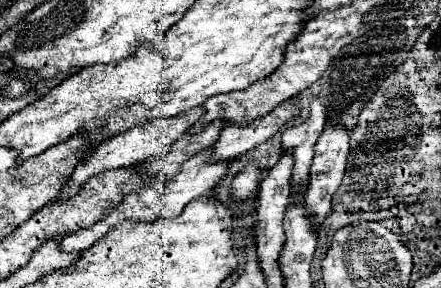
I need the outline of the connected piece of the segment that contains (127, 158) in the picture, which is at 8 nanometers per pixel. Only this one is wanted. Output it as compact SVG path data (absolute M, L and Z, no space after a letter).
M195 107L195 109L189 109L189 111L183 111L175 117L169 117L169 119L151 119L151 121L145 121L145 123L139 123L135 125L133 129L125 131L125 133L119 133L111 139L107 139L105 143L101 143L87 159L83 159L83 163L79 163L75 167L75 171L69 175L69 179L65 181L63 189L59 191L57 199L55 201L65 201L65 199L71 199L73 195L77 195L77 191L81 189L81 185L93 177L93 175L99 175L99 173L105 173L109 169L121 169L121 167L129 167L133 163L141 163L149 157L155 157L155 155L165 155L173 141L177 141L199 117L201 117L203 109L201 107Z

